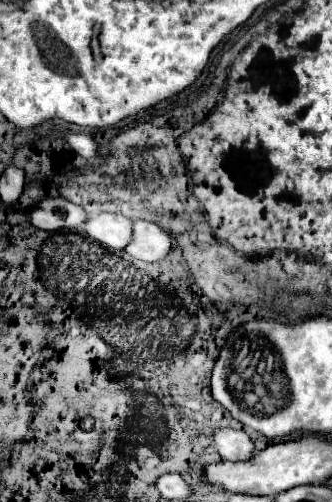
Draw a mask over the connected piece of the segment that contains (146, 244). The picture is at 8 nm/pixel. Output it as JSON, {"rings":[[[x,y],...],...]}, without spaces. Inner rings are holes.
{"rings":[[[135,219],[133,221],[133,237],[131,243],[125,247],[125,253],[129,253],[135,259],[155,263],[163,259],[171,249],[171,237],[167,231],[157,227],[151,221]]]}

